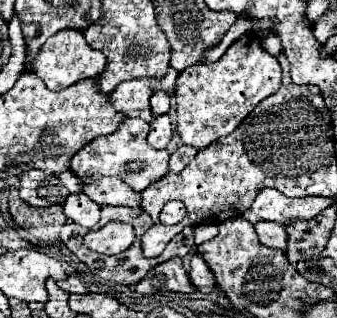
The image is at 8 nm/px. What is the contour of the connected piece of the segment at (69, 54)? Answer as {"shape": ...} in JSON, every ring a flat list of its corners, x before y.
{"shape":[[65,28,53,36,49,36,49,39,45,40,41,52,37,54,35,60,25,60,25,70,29,72,35,72,45,84,49,90,61,90,61,88,67,88,83,78,95,78,97,74,103,72,105,68,105,56,103,52,97,52,93,50,87,42,85,42,85,36,83,32,77,32,73,28]]}

